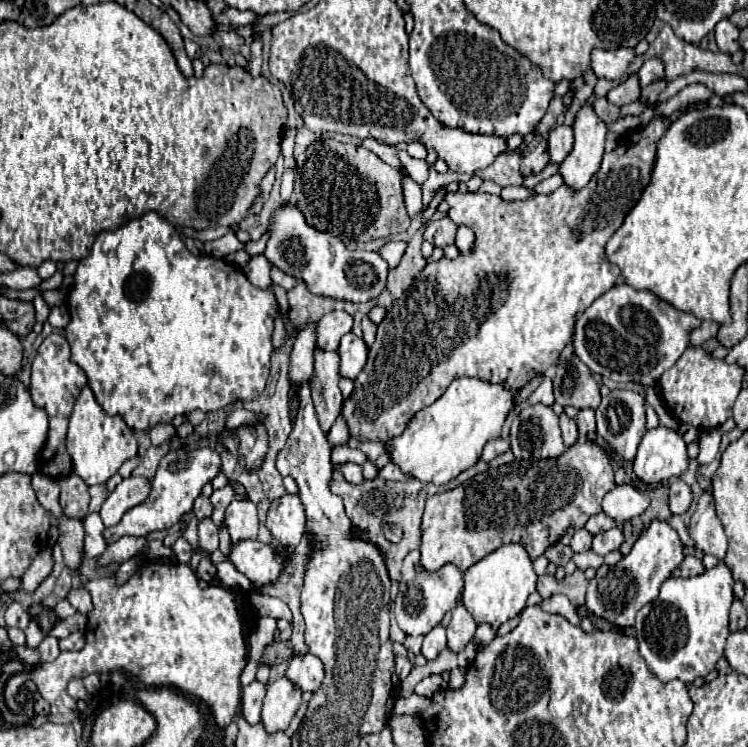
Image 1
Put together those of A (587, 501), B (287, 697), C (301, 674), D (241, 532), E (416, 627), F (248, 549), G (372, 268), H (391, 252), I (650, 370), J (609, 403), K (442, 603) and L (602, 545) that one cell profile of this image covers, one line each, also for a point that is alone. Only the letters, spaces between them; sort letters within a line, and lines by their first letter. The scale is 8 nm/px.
A
B
C
D
E K
F
G
H
I
J
L

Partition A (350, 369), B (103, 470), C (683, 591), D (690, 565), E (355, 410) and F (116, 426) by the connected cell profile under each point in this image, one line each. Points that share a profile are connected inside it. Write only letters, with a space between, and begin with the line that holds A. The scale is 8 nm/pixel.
A
B F
C
D
E

